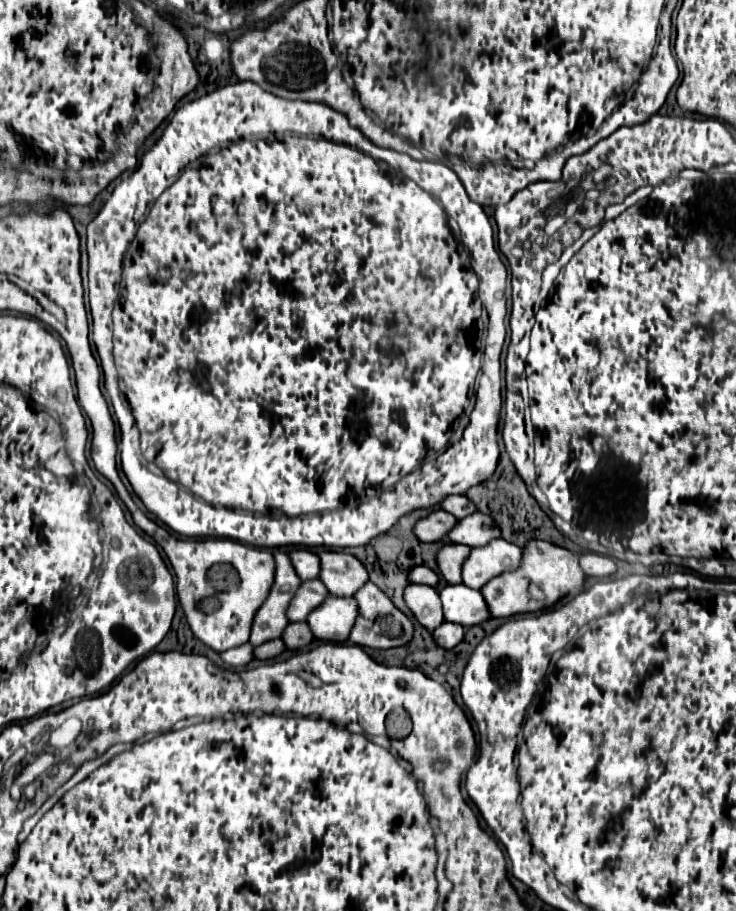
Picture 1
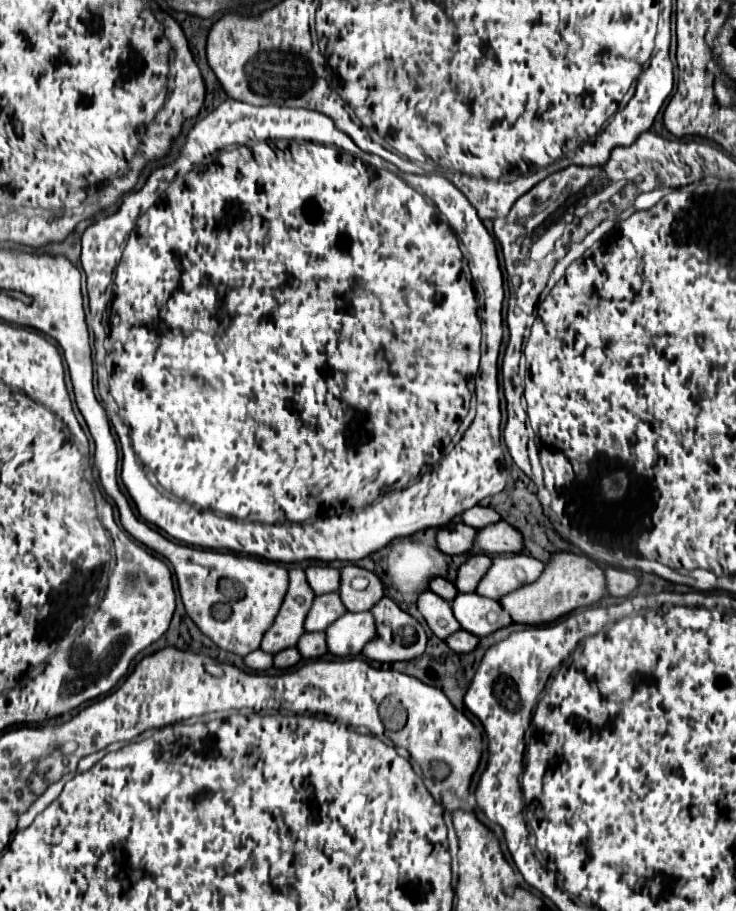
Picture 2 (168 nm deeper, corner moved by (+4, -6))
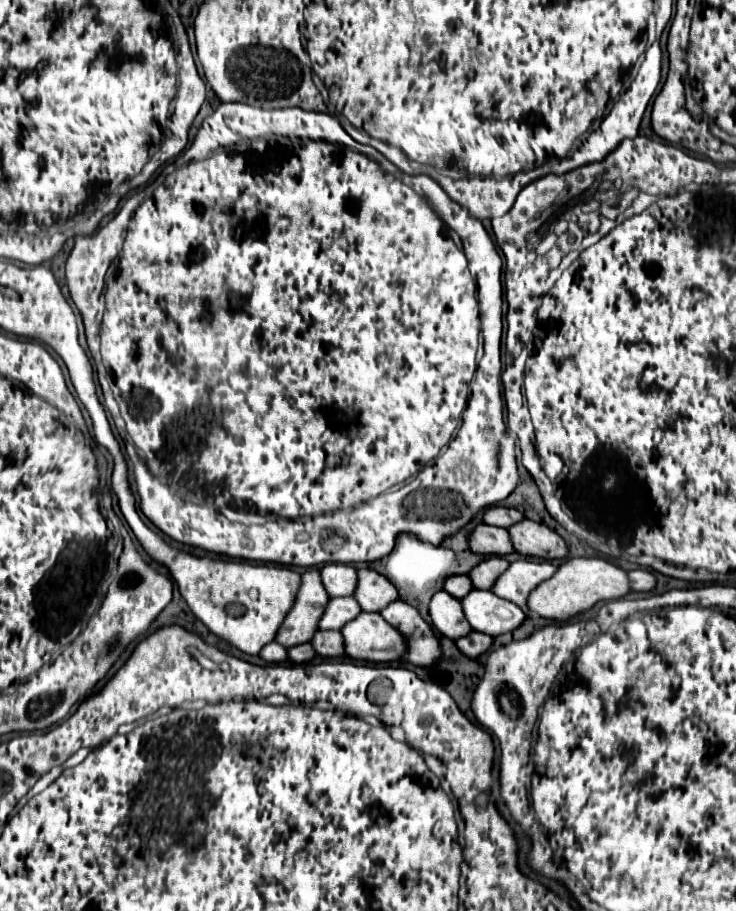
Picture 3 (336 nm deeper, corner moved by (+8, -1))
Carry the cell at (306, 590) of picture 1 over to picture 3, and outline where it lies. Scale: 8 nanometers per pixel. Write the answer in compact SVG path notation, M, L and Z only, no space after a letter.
M354 597L330 599L318 621L318 627L320 629L340 629L344 627L344 623L352 621L358 613L360 613L360 605L356 603Z

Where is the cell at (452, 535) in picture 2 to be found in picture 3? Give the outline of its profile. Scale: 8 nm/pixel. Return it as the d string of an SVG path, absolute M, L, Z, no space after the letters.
M476 525L468 537L468 547L482 555L506 555L512 553L512 543L508 543L508 531L492 525Z

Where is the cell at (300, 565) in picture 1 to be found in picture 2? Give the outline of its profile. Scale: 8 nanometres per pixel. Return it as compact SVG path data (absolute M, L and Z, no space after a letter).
M310 566L306 568L306 578L316 594L340 590L340 572L332 566Z

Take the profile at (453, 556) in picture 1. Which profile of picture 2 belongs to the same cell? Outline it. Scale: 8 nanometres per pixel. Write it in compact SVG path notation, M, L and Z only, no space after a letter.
M470 556L458 570L456 588L460 592L476 592L476 584L484 578L484 572L488 572L488 564L492 564L492 558L488 556Z

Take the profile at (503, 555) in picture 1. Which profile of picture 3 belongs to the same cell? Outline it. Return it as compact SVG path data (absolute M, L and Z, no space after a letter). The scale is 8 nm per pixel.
M518 559L510 563L510 567L496 579L490 591L502 599L508 599L520 605L522 611L526 611L528 591L532 591L532 587L548 579L554 571L556 571L556 565L552 565L550 561Z

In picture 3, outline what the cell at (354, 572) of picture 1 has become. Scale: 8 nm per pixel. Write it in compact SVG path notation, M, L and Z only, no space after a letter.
M358 569L354 599L360 603L362 611L382 611L388 603L398 599L398 593L384 575L372 569Z

